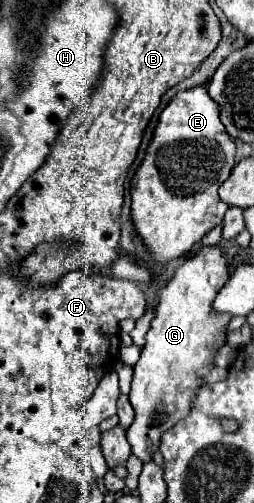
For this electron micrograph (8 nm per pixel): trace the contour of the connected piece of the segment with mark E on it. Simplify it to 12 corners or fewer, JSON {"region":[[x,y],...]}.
{"region":[[206,84],[162,110],[130,196],[154,262],[228,210],[234,138]]}

